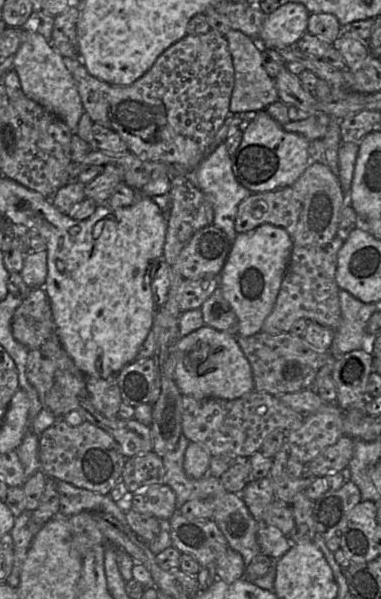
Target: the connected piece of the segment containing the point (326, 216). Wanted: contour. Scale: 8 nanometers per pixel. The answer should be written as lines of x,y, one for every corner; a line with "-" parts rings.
314,162
309,165
292,187
299,193
301,213
292,236
293,246
325,246
337,236
339,213
344,206
344,192
339,178
328,165

